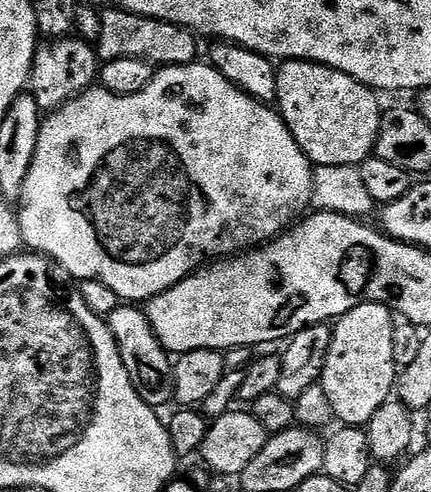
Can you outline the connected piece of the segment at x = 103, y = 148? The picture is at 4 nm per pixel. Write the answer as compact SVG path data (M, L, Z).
M197 62L194 64L183 64L182 66L164 66L157 71L155 78L150 82L150 86L146 86L146 90L138 90L138 94L126 94L123 96L122 94L114 94L102 86L93 86L80 93L80 95L75 96L70 102L66 102L63 106L57 108L56 111L49 112L43 117L40 125L40 133L38 134L37 149L34 150L33 164L30 166L29 173L26 176L26 182L22 186L22 194L18 201L18 215L21 224L22 238L24 239L25 245L27 245L31 251L37 254L43 254L47 256L49 260L54 260L57 264L61 264L77 281L96 280L99 284L104 284L110 290L114 290L114 294L119 296L121 301L124 302L147 302L155 298L158 294L170 290L170 286L182 282L189 274L195 272L197 268L202 268L209 262L234 256L245 250L251 250L259 245L267 244L269 240L275 240L293 221L303 217L305 213L309 211L312 203L313 171L314 165L312 161L308 159L308 156L298 146L298 142L290 134L290 130L284 124L284 119L275 107L258 102L250 94L246 94L241 88L234 86L234 82L227 80L217 68L212 67L211 63L204 62L203 64L203 62Z

